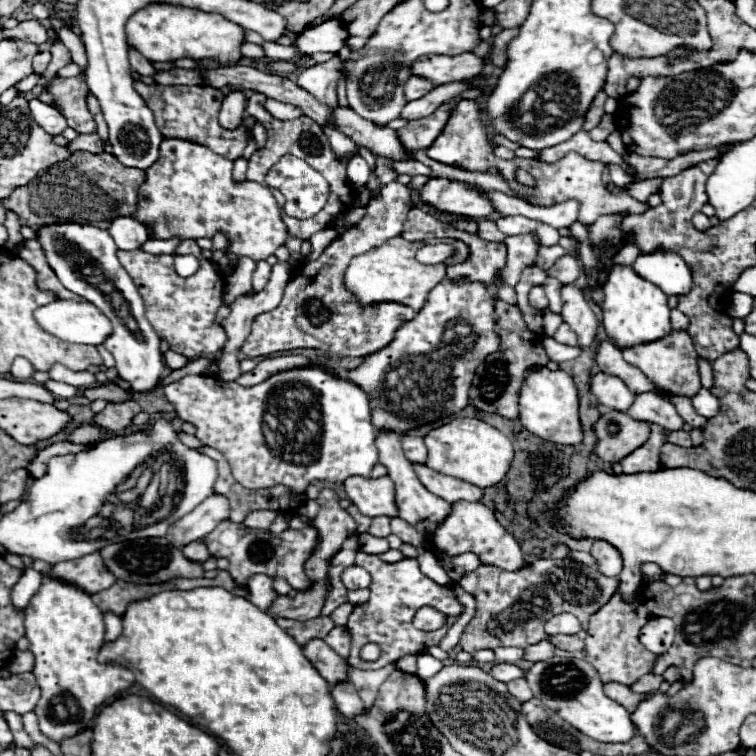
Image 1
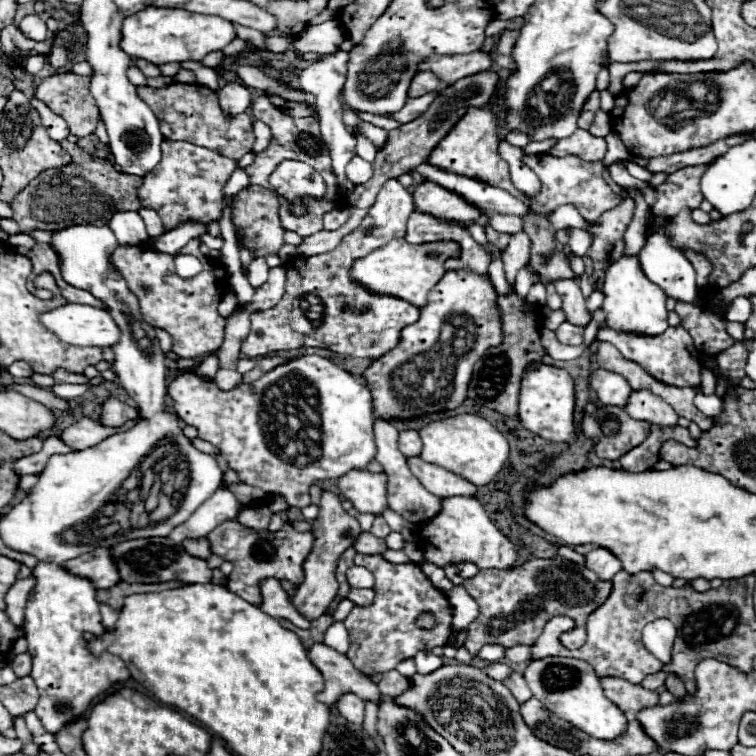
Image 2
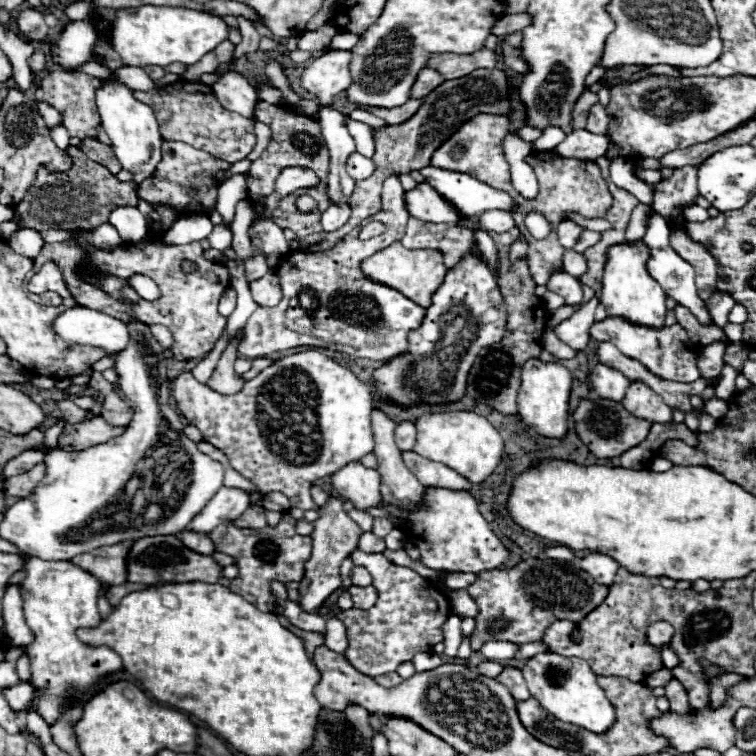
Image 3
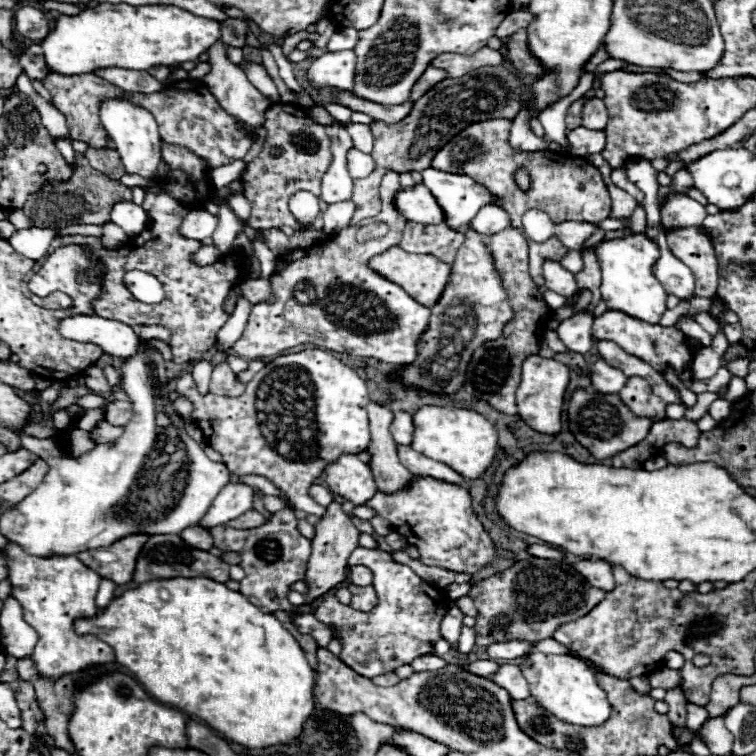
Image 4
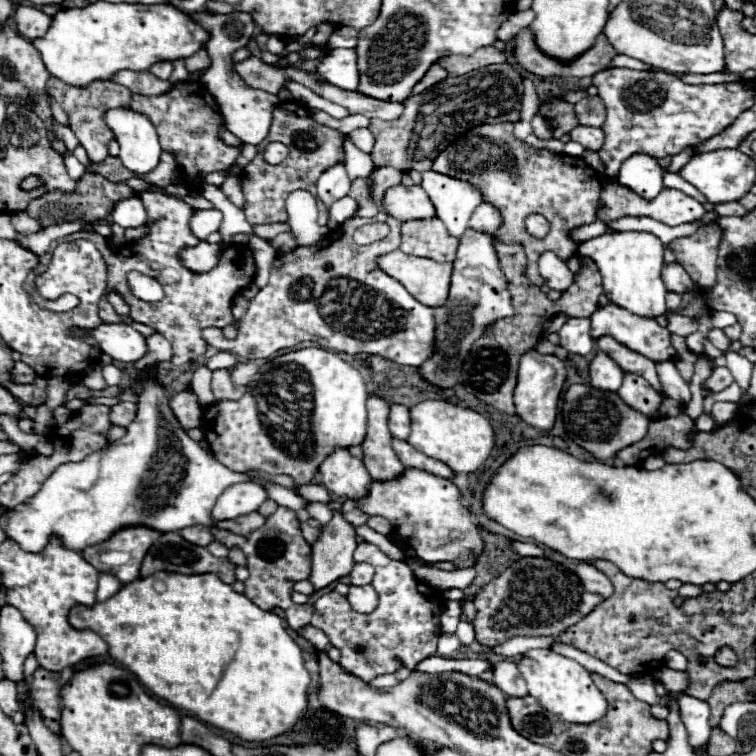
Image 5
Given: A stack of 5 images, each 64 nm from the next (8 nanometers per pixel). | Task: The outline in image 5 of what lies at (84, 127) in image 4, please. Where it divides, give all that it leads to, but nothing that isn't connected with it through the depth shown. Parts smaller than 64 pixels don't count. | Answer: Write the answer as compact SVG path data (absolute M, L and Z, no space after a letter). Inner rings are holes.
M50 76L46 90L56 98L56 102L68 114L68 126L76 134L78 142L86 148L88 158L94 162L102 162L108 156L108 142L114 138L114 134L110 132L110 128L104 122L104 112L110 108L130 106L132 92L120 84L114 84L114 82L92 82L88 88L68 86L66 82L62 82L60 78L54 78L54 76Z

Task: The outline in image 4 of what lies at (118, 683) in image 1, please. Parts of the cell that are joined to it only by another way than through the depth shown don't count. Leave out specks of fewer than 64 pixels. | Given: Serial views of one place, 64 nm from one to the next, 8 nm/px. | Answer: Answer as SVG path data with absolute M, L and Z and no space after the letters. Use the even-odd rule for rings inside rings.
M8 542L2 552L8 556L12 596L20 602L24 620L38 632L38 644L34 646L30 658L40 676L80 676L104 664L116 662L116 654L106 642L98 640L96 636L76 636L74 632L74 622L78 618L94 618L98 614L94 598L102 578L94 574L94 570L78 562L76 556L38 558L26 554L18 544L12 542Z

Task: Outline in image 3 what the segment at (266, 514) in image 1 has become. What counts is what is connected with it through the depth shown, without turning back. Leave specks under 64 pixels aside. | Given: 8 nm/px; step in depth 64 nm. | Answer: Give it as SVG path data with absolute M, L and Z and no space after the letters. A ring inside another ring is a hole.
M250 506L240 518L236 518L236 522L232 522L240 528L254 528L254 530L260 530L264 526L268 526L266 522L266 514L264 514L264 508L262 506Z

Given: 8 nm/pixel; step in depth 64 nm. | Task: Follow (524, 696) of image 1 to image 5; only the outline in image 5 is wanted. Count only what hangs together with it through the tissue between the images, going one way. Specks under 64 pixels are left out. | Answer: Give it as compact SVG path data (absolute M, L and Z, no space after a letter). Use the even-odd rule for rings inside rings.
M496 662L494 664L494 684L512 698L524 698L528 696L528 688L524 678L520 676L520 670L514 662Z

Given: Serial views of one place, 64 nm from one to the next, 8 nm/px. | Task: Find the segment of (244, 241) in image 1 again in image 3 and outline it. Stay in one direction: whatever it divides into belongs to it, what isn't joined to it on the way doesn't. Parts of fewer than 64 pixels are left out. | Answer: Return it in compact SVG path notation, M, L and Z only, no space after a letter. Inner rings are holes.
M164 140L164 158L160 166L156 166L156 174L146 178L138 186L138 196L148 204L168 204L180 214L210 214L216 208L218 186L216 180L218 170L228 170L232 164L214 158L212 154L192 148L186 142ZM270 194L264 200L264 218L254 220L250 224L250 240L252 246L260 252L260 254L284 254L288 252L288 240L284 238L284 232L280 226L276 226L274 218L272 218L272 210L276 208L276 202L280 200L280 196Z

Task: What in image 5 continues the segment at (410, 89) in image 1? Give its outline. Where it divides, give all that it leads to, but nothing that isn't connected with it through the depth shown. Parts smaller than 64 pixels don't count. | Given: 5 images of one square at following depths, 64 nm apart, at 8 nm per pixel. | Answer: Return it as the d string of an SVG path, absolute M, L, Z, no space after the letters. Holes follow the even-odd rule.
M432 64L430 70L428 70L428 74L424 74L424 78L412 88L412 94L414 94L414 96L416 96L416 94L422 94L426 88L430 88L432 84L436 84L436 82L440 82L440 80L444 80L444 78L448 78L448 70L444 70L444 68L438 66L438 64Z

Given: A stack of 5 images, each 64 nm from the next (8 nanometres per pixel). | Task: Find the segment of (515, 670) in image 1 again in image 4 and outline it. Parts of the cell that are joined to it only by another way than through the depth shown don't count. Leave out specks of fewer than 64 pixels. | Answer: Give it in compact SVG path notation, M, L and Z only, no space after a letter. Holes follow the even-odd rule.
M476 660L468 666L464 666L468 672L476 674L476 676L484 676L484 678L492 678L498 670L498 664L494 660Z

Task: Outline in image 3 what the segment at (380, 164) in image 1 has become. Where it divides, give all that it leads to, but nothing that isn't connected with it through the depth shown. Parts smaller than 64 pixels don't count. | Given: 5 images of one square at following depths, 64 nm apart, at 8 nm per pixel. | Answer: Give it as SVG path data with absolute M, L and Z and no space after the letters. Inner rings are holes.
M474 70L472 74L464 78L456 78L456 82L444 82L436 90L432 90L424 106L416 116L412 116L408 122L402 122L400 126L388 126L388 128L378 128L376 130L376 152L372 156L376 170L370 178L356 182L354 194L350 198L350 208L352 216L350 220L336 232L320 232L320 234L310 234L308 238L300 240L300 250L302 252L320 252L320 250L330 250L336 246L340 238L344 238L348 232L352 232L360 222L380 210L380 188L384 178L388 174L410 174L412 170L420 170L424 166L430 166L430 158L440 148L466 120L472 116L484 112L484 114L508 114L508 80L502 70ZM438 132L438 136L436 136Z

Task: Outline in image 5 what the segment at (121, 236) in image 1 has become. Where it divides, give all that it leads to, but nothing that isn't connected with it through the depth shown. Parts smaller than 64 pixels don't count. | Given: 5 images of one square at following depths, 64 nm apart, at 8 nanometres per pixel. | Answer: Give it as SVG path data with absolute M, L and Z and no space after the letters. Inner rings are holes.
M140 198L120 200L112 208L112 220L114 220L114 224L118 224L122 228L132 228L132 226L146 224L146 210L144 210L142 200Z

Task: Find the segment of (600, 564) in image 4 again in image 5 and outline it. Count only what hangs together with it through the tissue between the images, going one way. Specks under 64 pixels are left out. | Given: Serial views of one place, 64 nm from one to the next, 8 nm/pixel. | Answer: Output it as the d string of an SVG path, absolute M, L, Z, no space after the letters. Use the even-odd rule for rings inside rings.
M580 562L580 564L576 566L576 574L578 574L578 578L582 580L584 590L596 592L596 594L600 594L602 598L608 598L608 596L612 594L612 590L614 590L610 578L604 576L604 572L600 572L600 570L598 570L596 566L592 566L590 562Z

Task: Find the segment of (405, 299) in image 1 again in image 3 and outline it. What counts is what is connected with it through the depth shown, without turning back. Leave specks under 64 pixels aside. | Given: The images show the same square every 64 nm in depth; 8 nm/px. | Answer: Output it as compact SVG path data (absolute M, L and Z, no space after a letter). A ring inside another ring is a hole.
M392 242L392 246L372 254L372 258L366 258L362 262L362 272L370 280L380 282L388 288L400 290L400 294L404 294L418 306L428 308L432 294L444 282L444 276L448 270L446 270L446 266L442 262L442 254L438 250L408 250L402 246L402 242Z

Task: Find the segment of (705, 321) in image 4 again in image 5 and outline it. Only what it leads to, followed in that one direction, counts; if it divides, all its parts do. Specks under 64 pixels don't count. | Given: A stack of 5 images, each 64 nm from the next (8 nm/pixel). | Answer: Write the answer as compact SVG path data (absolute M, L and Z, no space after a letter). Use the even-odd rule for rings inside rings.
M712 328L710 332L708 332L708 338L712 340L712 344L718 348L718 350L724 350L724 352L728 352L730 350L730 340L724 336L724 332L722 330L718 330L718 328Z

